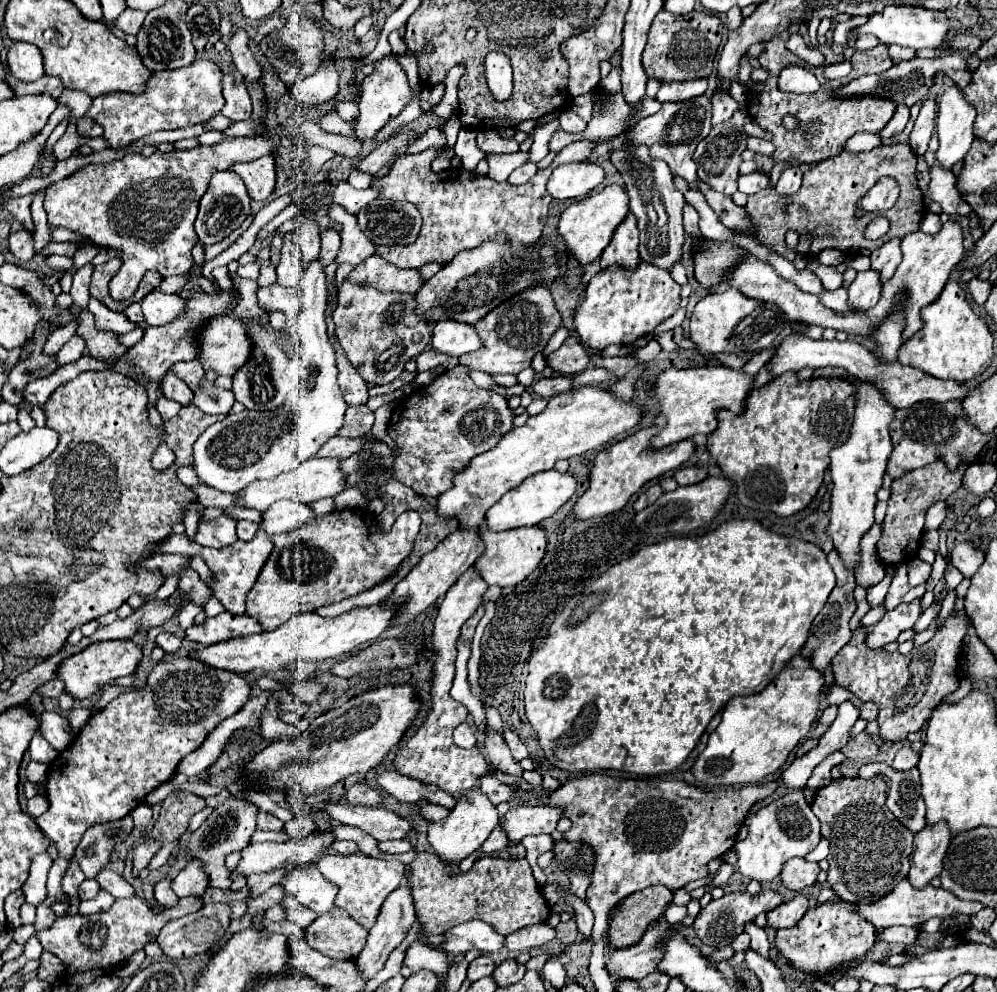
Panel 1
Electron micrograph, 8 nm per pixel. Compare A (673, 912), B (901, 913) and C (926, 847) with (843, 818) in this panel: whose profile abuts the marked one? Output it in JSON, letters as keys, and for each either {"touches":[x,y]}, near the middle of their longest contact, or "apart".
{"A":"apart","B":{"touches":[881,897]},"C":{"touches":[910,856]}}

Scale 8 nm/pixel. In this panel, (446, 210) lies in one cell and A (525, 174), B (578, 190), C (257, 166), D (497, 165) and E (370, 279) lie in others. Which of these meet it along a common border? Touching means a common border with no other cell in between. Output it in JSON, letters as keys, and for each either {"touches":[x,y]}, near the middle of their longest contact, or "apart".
{"A":{"touches":[522,183]},"B":{"touches":[546,185]},"C":"apart","D":{"touches":[494,179]},"E":{"touches":[393,264]}}

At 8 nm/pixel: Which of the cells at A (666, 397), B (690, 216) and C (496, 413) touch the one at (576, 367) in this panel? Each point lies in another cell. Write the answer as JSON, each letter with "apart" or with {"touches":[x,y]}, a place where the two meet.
{"A":"apart","B":"apart","C":"apart"}

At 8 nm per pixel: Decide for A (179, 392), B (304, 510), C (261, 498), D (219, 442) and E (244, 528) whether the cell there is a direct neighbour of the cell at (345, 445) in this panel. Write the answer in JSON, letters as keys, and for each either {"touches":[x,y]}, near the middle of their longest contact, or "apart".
{"A":"apart","B":"apart","C":{"touches":[327,457]},"D":{"touches":[323,443]},"E":"apart"}

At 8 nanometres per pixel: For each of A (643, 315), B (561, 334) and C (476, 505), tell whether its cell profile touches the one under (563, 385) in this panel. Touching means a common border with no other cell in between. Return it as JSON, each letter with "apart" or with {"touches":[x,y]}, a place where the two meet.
{"A":"apart","B":"apart","C":{"touches":[560,393]}}

